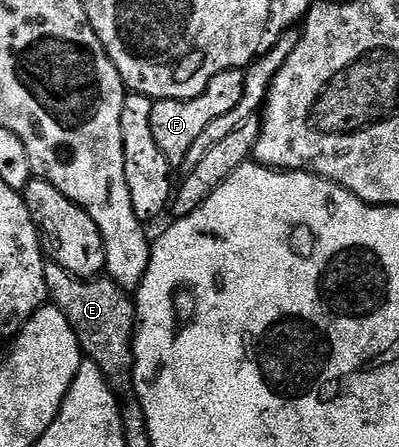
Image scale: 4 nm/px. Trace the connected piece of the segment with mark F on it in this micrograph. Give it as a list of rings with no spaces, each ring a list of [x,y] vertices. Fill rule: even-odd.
[[[243,68],[222,70],[222,74],[214,74],[214,78],[210,78],[206,90],[202,90],[198,98],[157,100],[153,103],[150,110],[150,131],[154,133],[154,142],[158,142],[158,150],[166,154],[169,164],[183,165],[186,154],[190,154],[190,146],[201,136],[202,130],[206,130],[214,118],[222,118],[222,114],[230,114],[230,110],[238,106],[244,93],[244,74]]]

